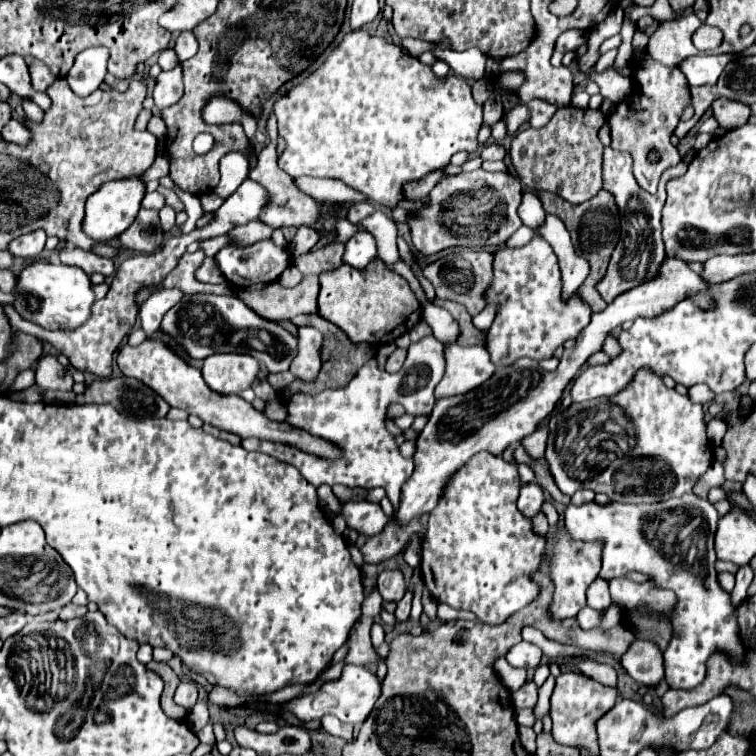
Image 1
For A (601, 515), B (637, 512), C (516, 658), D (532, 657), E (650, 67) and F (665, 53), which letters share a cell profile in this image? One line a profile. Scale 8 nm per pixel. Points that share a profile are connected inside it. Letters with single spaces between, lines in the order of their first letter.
A B
C D
E
F

